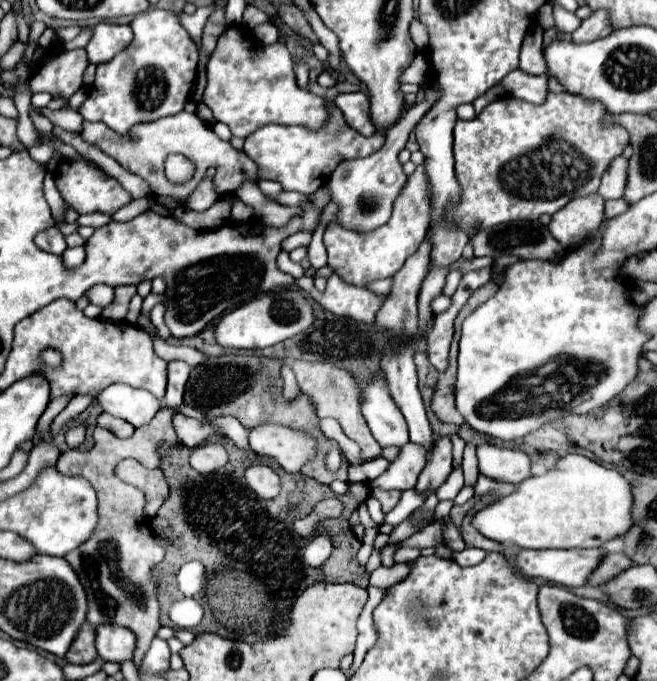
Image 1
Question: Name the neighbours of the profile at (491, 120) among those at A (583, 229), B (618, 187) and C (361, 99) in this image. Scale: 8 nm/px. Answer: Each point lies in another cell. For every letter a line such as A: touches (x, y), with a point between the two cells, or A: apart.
A: touches (572, 199)
B: touches (605, 172)
C: apart

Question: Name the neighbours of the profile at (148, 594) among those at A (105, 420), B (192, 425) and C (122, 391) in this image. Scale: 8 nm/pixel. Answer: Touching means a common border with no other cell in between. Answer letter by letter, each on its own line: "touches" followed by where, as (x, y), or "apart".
A: touches (115, 434)
B: touches (174, 428)
C: touches (151, 420)

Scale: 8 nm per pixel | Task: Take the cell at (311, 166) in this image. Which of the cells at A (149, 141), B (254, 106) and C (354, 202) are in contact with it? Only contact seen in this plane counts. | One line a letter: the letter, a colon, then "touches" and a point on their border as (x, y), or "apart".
A: touches (254, 162)
B: touches (292, 124)
C: touches (356, 157)

